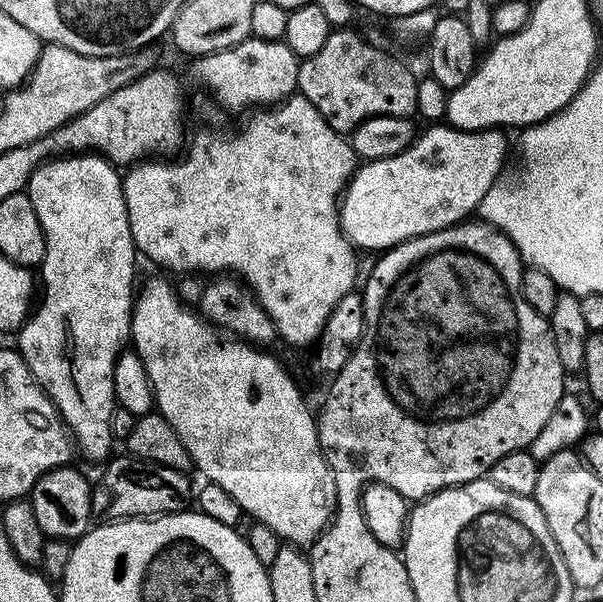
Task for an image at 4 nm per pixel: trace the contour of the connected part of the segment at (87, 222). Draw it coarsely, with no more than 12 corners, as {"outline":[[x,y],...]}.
{"outline":[[93,151],[28,192],[40,296],[18,354],[99,463],[116,441],[136,250]]}

